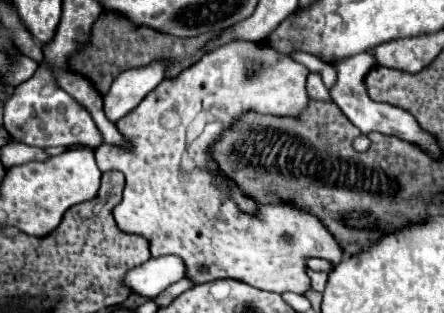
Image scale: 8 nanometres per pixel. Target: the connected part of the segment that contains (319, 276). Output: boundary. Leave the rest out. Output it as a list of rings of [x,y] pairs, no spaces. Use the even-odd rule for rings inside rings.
[[[310,268],[307,271],[311,279],[311,288],[318,292],[323,292],[327,283],[328,273],[312,271]]]

